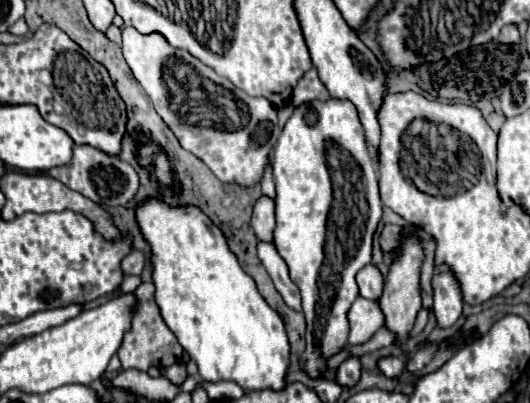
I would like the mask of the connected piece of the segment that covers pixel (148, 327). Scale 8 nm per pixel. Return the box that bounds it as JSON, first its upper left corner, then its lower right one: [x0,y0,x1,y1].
[118,282,182,372]

